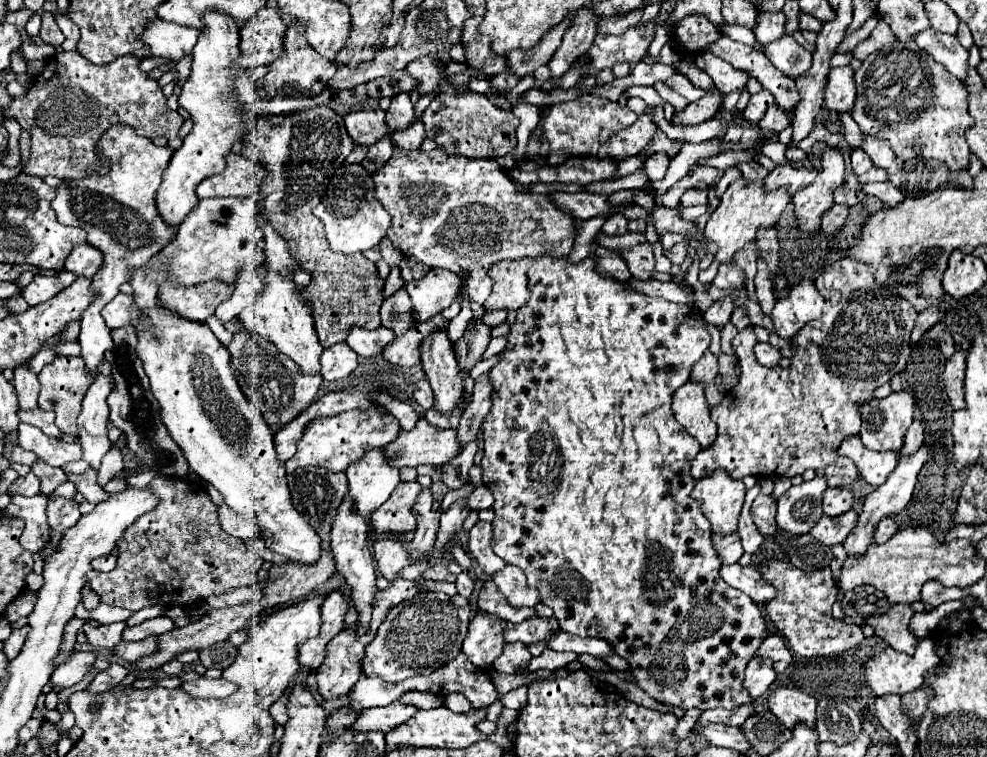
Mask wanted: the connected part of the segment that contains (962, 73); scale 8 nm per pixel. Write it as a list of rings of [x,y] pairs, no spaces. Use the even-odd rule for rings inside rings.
[[[926,29],[914,37],[916,45],[930,53],[938,63],[942,63],[954,77],[966,77],[968,69],[968,51],[958,43],[956,37]]]

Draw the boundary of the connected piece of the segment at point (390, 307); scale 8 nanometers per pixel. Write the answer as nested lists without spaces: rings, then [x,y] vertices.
[[[404,287],[394,295],[384,297],[380,317],[382,325],[386,325],[386,329],[392,329],[396,335],[404,335],[414,325],[414,305]]]

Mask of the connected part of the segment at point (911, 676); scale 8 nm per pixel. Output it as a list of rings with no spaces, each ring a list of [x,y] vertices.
[[[926,637],[918,643],[918,649],[916,649],[916,655],[910,657],[906,653],[898,653],[890,647],[886,647],[882,653],[874,655],[868,659],[866,663],[866,683],[870,685],[870,689],[874,691],[876,697],[884,697],[888,694],[904,695],[904,693],[910,693],[914,689],[918,689],[922,685],[922,677],[928,669],[932,667],[938,667],[940,661],[938,661],[938,655],[936,655],[936,645],[934,645],[934,639]]]

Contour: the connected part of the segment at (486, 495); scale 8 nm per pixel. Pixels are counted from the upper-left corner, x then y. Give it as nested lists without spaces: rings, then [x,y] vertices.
[[[486,485],[476,487],[472,491],[470,499],[468,499],[468,505],[470,505],[470,509],[478,509],[478,511],[490,509],[492,507],[492,493],[490,493],[490,489],[486,489]]]

